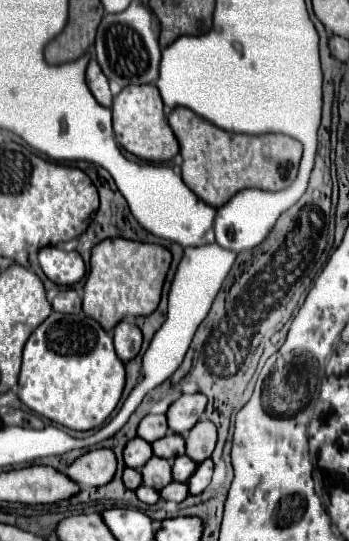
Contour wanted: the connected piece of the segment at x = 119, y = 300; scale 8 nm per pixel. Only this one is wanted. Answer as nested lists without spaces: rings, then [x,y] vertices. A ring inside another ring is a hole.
[[[106,238],[92,248],[90,274],[84,284],[82,310],[110,334],[126,316],[148,316],[158,308],[166,272],[172,256],[160,244],[132,242],[126,238]]]

